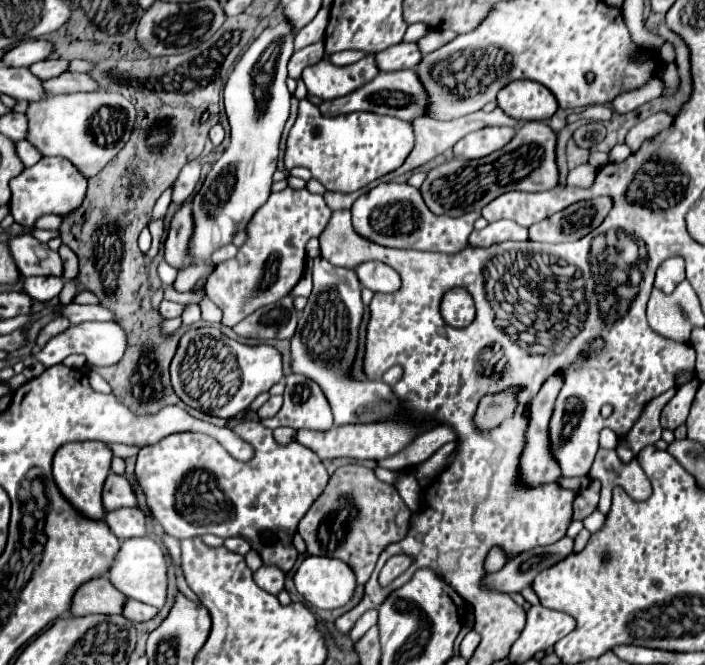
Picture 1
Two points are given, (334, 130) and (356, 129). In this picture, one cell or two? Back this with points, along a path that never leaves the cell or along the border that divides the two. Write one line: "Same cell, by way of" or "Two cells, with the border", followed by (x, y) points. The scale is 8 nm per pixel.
Same cell, by way of (345, 130)

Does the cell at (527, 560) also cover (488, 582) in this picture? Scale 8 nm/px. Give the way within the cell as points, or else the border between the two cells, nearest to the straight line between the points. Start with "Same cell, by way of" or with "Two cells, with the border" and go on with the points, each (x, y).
Same cell, by way of (517, 561), (491, 582)

